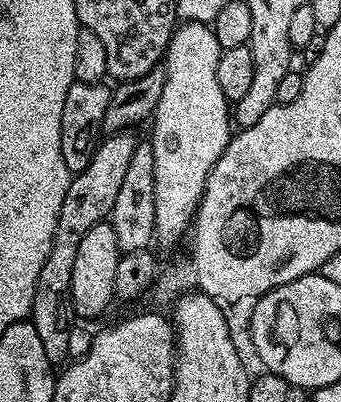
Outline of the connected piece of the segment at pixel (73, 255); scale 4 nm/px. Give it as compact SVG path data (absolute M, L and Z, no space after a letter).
M127 131L108 134L93 153L89 169L78 172L72 178L65 193L65 201L61 201L53 245L49 249L49 257L45 257L45 265L41 265L41 277L37 277L29 316L37 329L37 337L41 337L45 357L49 357L53 365L62 364L62 359L73 351L71 319L76 318L73 305L73 261L77 258L77 245L81 245L85 233L89 233L93 225L104 222L111 214L113 201L117 201L117 193L125 181L125 172L129 169L129 161L133 161L137 146L137 139L131 135L134 134Z

